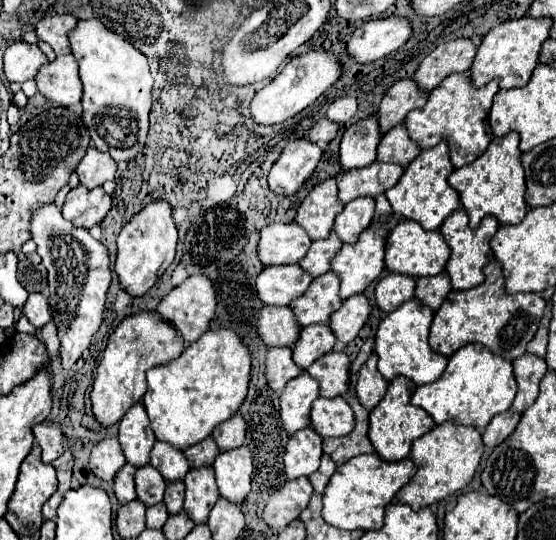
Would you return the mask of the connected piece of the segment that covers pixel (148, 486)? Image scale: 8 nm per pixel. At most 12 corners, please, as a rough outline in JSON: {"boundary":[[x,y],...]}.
{"boundary":[[152,465],[136,471],[136,495],[148,507],[162,501],[166,481]]}

